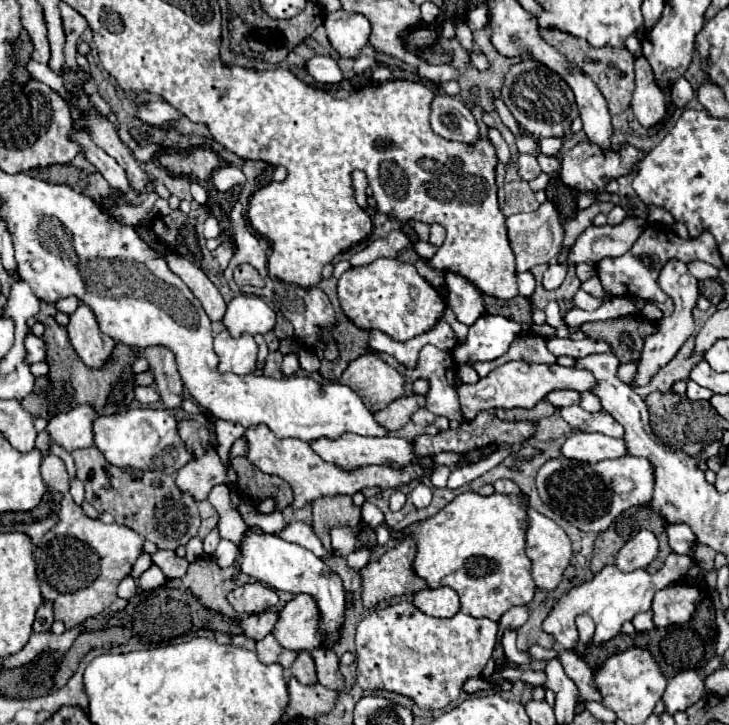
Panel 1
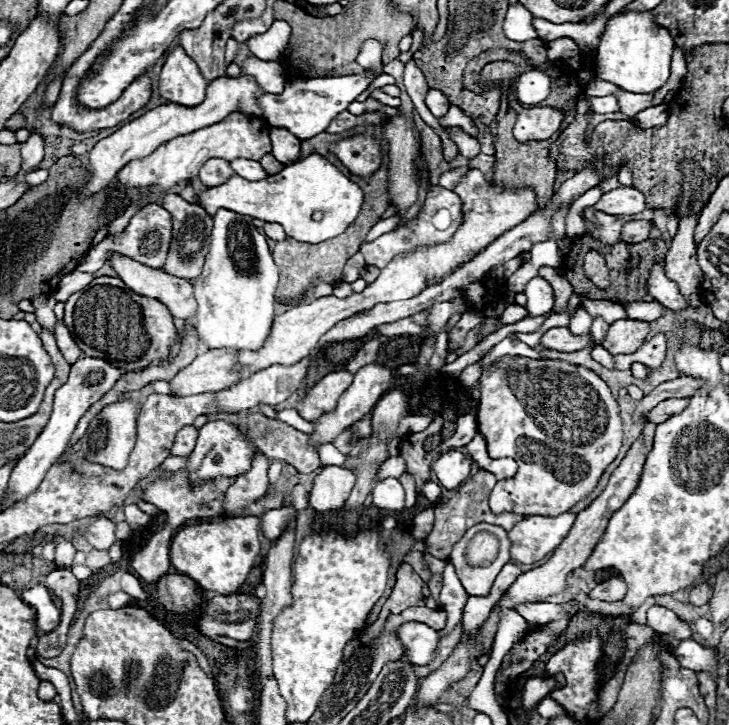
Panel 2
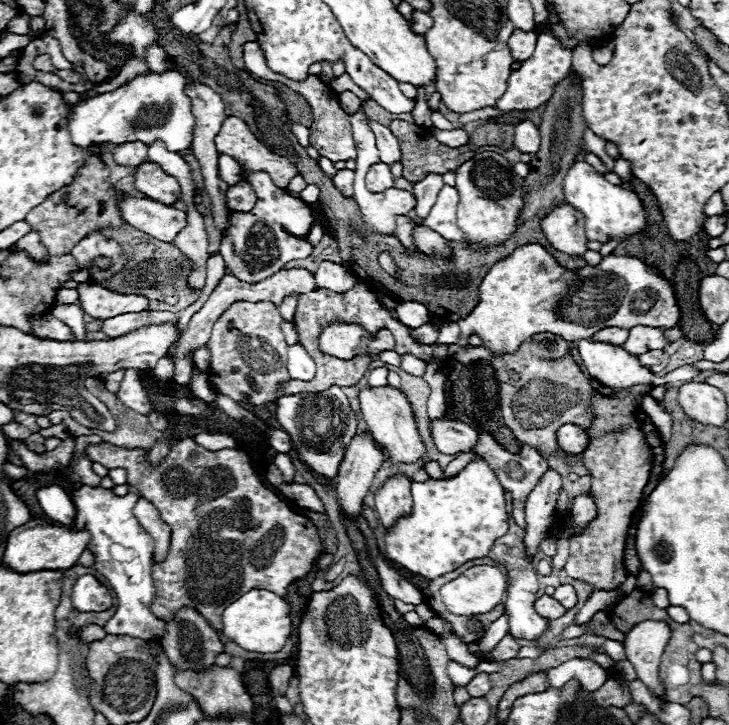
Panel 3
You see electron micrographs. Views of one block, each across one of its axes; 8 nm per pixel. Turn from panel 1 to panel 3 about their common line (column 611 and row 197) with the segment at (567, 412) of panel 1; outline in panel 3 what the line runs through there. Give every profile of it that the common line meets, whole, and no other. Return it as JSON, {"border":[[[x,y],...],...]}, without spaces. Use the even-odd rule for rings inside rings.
{"border":[[[428,174],[424,180],[414,184],[412,194],[416,194],[416,214],[420,220],[424,220],[428,216],[442,186],[444,186],[442,174]]]}

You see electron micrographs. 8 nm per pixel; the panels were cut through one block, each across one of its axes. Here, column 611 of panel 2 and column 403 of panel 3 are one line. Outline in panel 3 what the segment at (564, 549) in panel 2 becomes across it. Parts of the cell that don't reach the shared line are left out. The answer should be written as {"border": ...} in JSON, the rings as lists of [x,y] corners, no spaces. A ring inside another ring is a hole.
{"border":[[[392,476],[376,492],[374,500],[376,500],[374,512],[378,514],[380,524],[388,530],[388,526],[394,526],[402,516],[408,516],[412,512],[410,482],[404,476]]]}

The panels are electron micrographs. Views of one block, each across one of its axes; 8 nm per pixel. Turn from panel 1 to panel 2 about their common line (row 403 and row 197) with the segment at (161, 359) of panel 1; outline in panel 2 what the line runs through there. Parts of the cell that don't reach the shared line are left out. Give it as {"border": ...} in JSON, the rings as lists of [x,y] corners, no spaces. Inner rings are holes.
{"border":[[[166,194],[162,206],[172,214],[174,230],[172,230],[172,244],[162,270],[174,274],[178,278],[192,280],[202,272],[202,262],[206,258],[206,250],[210,246],[210,230],[212,230],[212,216],[208,216],[198,204],[190,204],[178,194]]]}

